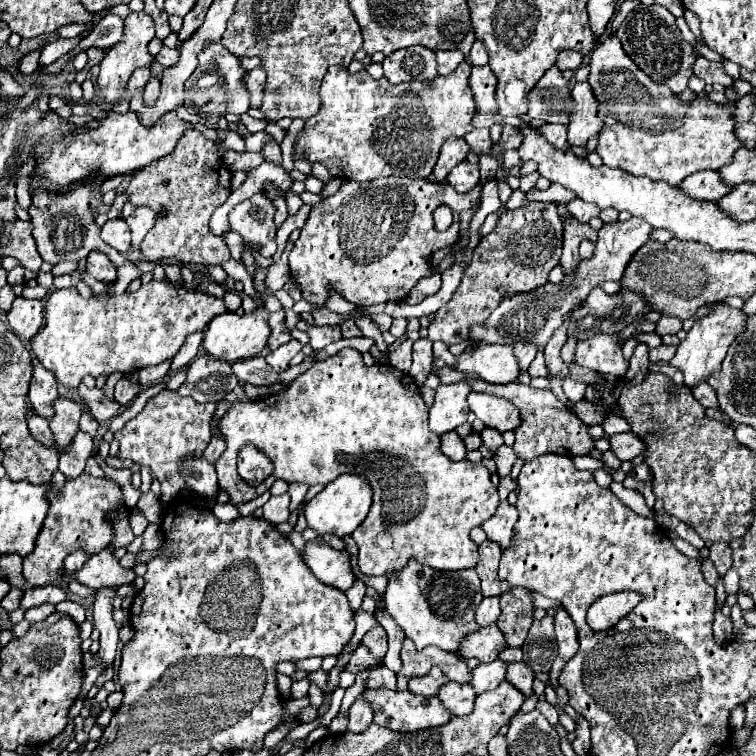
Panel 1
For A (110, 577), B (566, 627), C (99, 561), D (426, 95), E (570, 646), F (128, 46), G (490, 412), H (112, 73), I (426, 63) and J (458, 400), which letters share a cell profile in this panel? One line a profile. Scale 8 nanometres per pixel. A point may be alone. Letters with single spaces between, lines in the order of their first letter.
A C
B E
D
F H
G
I
J

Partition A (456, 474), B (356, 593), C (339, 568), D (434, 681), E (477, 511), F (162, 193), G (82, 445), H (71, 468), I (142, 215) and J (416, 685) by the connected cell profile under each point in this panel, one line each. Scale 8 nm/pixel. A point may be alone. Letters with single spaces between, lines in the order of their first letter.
A E
B
C
D J
F
G H
I

